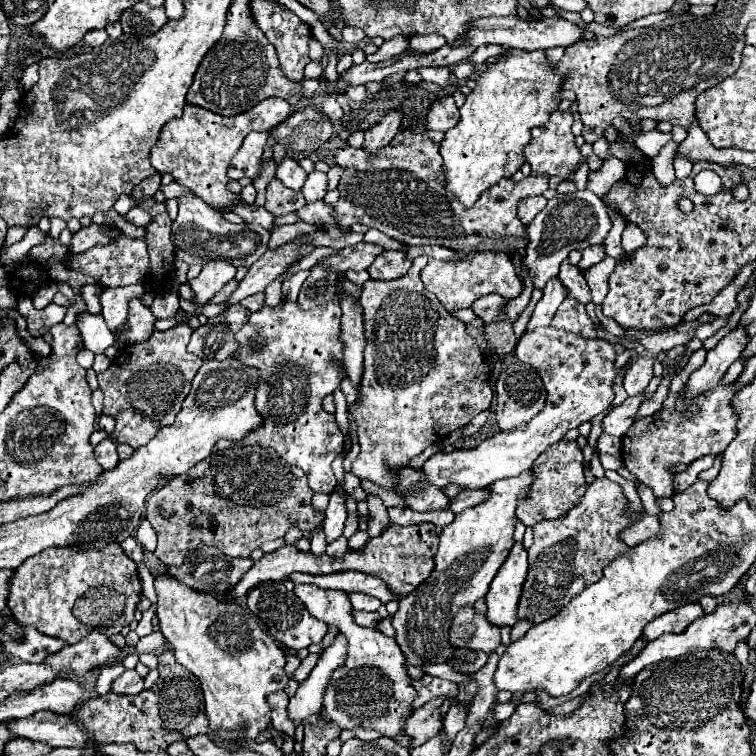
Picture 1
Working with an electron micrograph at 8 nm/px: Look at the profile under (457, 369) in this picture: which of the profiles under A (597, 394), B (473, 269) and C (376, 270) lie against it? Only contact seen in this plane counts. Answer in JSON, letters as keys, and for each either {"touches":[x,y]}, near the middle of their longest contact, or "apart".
{"A":{"touches":[515,346]},"B":{"touches":[431,291]},"C":{"touches":[394,279]}}

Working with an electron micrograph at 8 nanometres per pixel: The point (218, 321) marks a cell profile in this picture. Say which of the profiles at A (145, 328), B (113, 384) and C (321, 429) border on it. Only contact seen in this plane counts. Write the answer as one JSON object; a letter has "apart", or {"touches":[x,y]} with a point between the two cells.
{"A":"apart","B":{"touches":[190,351]},"C":{"touches":[238,331]}}

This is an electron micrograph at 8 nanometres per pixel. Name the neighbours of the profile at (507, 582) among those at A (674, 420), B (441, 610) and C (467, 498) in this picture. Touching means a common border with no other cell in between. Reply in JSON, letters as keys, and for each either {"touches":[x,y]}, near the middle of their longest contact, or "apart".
{"A":"apart","B":{"touches":[499,569]},"C":"apart"}

